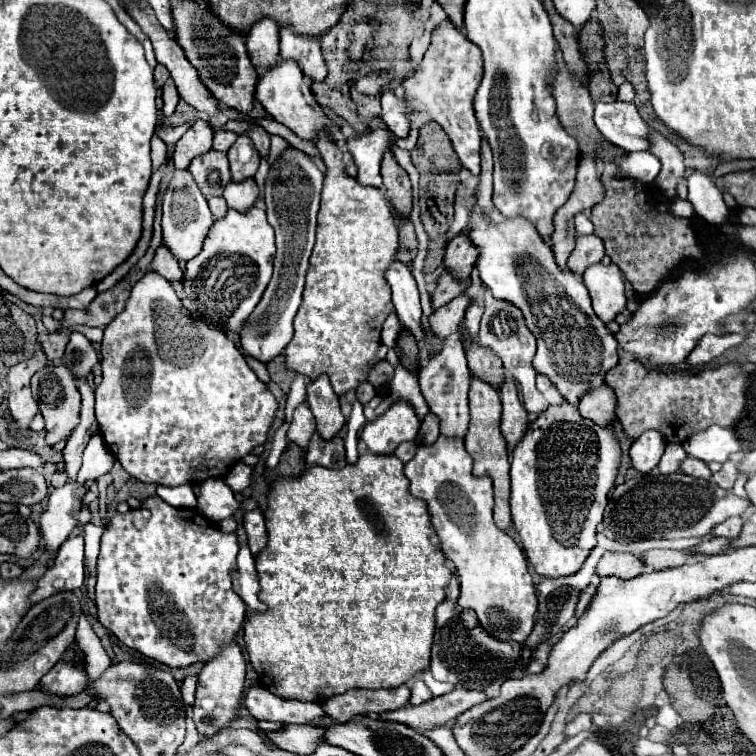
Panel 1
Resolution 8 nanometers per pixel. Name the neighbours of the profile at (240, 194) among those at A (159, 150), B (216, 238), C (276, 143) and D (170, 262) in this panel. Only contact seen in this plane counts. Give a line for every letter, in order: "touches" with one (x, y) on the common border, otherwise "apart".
A: apart
B: touches (240, 209)
C: apart
D: apart

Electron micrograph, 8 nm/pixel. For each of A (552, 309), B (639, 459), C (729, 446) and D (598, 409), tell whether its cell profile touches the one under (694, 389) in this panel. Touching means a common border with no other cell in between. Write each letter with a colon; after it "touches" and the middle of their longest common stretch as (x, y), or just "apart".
A: touches (610, 369)
B: touches (655, 429)
C: touches (705, 428)
D: touches (614, 396)

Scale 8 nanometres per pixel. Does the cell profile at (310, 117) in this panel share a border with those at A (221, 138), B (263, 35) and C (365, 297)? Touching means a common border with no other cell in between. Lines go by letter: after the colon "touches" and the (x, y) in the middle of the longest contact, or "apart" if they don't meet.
A: apart
B: touches (270, 65)
C: touches (330, 136)

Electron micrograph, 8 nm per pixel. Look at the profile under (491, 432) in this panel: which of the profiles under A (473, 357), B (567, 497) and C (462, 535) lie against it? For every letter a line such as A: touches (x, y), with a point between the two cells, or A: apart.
A: touches (486, 381)
B: touches (510, 486)
C: touches (491, 481)

